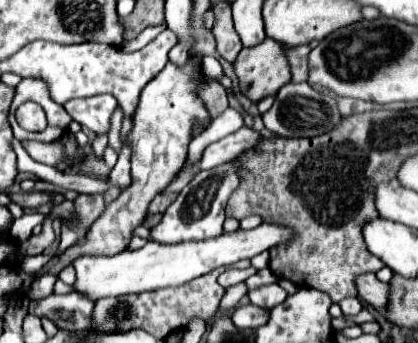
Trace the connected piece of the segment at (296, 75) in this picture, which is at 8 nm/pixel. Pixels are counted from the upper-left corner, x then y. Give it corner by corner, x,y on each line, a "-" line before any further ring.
295,46
295,48
285,50
285,56
291,66
291,80
293,82
307,80
307,54
309,52
311,52
309,46

